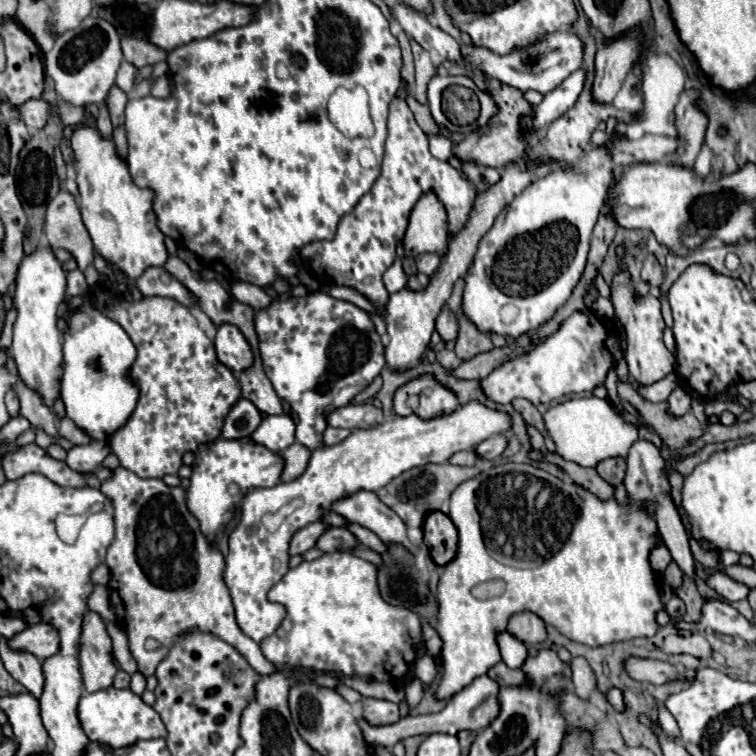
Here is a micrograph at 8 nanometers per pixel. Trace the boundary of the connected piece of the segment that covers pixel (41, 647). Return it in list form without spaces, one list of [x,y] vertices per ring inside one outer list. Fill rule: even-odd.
[[[36,623],[36,625],[28,627],[26,631],[14,635],[8,641],[8,645],[12,649],[26,649],[32,655],[36,655],[40,661],[44,661],[46,657],[52,657],[58,653],[60,635],[56,633],[56,629],[52,629],[52,625]]]

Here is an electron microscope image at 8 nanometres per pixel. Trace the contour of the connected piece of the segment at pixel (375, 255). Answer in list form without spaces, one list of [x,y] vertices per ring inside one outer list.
[[[394,97],[390,103],[390,131],[386,139],[386,153],[380,167],[380,177],[372,189],[358,201],[352,213],[344,215],[338,225],[338,233],[332,241],[314,241],[300,249],[300,257],[306,267],[318,277],[320,283],[346,285],[362,293],[378,313],[384,313],[388,303],[388,291],[382,275],[396,259],[396,247],[404,241],[410,211],[424,193],[434,193],[442,201],[448,213],[448,235],[454,237],[464,229],[474,205],[474,189],[462,179],[460,171],[448,161],[436,159],[428,151],[428,137],[414,121],[414,115],[402,97]]]

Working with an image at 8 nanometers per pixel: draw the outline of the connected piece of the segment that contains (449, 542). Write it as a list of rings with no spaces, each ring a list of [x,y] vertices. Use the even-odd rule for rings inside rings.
[[[428,513],[424,521],[424,543],[436,565],[446,565],[454,559],[458,547],[458,533],[448,515]]]

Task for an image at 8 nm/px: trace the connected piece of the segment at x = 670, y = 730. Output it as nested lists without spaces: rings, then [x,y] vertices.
[[[657,700],[657,705],[659,710],[658,717],[660,725],[670,739],[676,740],[678,737],[680,737],[680,730],[674,717],[666,709],[663,702]]]

